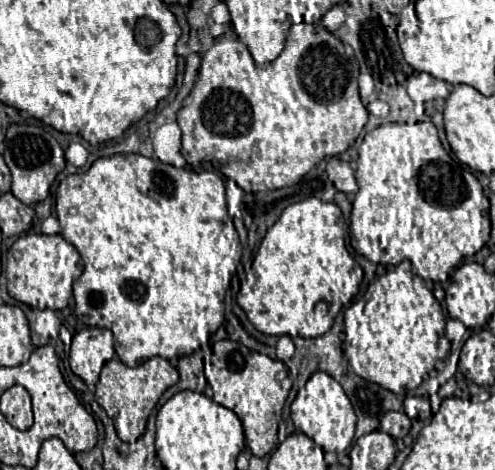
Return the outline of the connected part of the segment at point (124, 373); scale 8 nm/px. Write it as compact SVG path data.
M160 356L146 360L136 368L130 368L122 364L118 358L112 358L108 364L104 364L100 380L96 382L96 402L112 418L118 438L122 442L136 442L146 430L146 420L152 408L158 404L164 390L174 386L176 382L178 382L178 370Z

